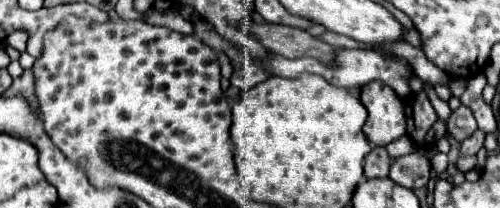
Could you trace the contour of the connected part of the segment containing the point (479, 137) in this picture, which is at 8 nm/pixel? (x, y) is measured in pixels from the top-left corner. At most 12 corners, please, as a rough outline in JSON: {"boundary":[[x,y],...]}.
{"boundary":[[476,130],[460,146],[460,156],[476,156],[484,146],[484,132]]}

